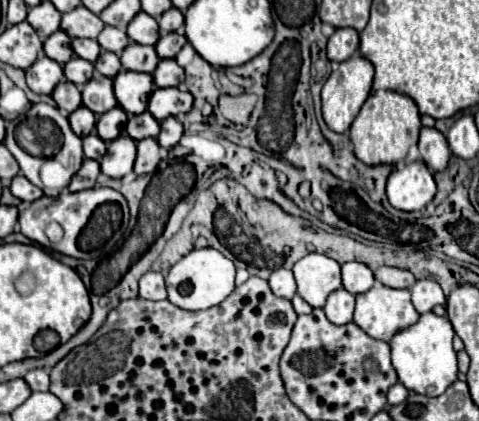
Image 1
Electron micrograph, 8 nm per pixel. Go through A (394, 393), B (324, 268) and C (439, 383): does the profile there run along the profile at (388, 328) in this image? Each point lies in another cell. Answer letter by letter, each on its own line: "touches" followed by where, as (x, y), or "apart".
A: apart
B: apart
C: touches (405, 329)

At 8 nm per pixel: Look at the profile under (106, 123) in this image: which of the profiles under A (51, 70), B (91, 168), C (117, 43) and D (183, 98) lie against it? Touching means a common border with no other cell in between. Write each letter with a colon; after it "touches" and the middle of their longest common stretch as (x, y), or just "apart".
A: apart
B: apart
C: apart
D: apart

